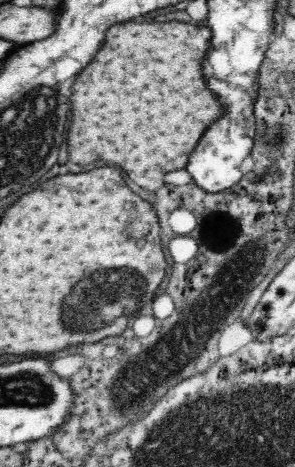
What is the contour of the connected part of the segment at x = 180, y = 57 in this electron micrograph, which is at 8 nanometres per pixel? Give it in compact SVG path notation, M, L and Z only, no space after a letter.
M181 21L167 22L167 24L135 24L135 22L127 22L127 24L117 24L111 26L107 30L107 36L103 40L103 48L99 48L95 60L77 76L75 84L73 84L73 94L71 94L71 126L67 132L67 152L69 152L69 160L73 164L85 166L89 162L105 162L105 166L113 166L113 168L121 168L131 180L133 184L145 188L145 190L159 190L163 186L163 178L167 172L173 170L181 170L187 166L189 162L189 152L195 148L203 128L207 128L213 120L217 120L221 116L221 104L217 102L217 98L211 94L211 90L207 88L205 80L203 80L203 72L201 72L201 60L205 50L209 48L209 35L205 29L199 28L198 25L191 25Z

